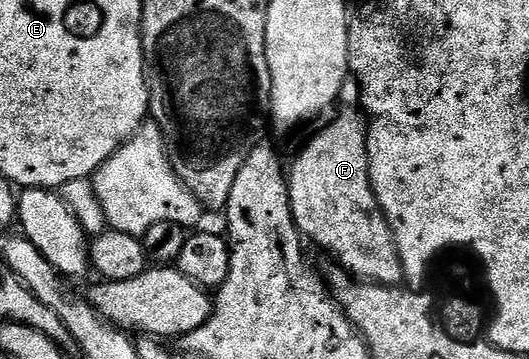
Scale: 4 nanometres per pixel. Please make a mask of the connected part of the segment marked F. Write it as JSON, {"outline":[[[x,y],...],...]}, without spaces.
{"outline":[[[342,111],[335,121],[330,121],[302,150],[298,153],[298,158],[294,161],[294,166],[288,169],[288,184],[290,187],[290,210],[294,216],[294,224],[298,226],[298,232],[302,234],[307,242],[315,241],[322,249],[327,249],[332,256],[335,257],[337,264],[345,269],[347,273],[353,275],[355,278],[361,279],[367,283],[375,285],[389,285],[391,287],[398,287],[403,284],[404,278],[402,276],[402,260],[398,254],[398,248],[394,242],[394,236],[390,230],[390,224],[386,222],[385,215],[382,214],[382,209],[378,205],[376,195],[370,186],[370,164],[368,163],[368,155],[366,154],[366,126],[367,122],[364,120],[363,114],[358,111]]]}

